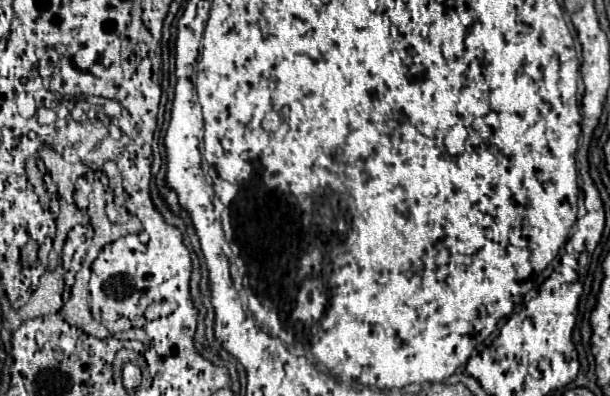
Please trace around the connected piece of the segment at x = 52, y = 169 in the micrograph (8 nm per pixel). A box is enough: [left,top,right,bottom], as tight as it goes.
[37,147,88,207]

